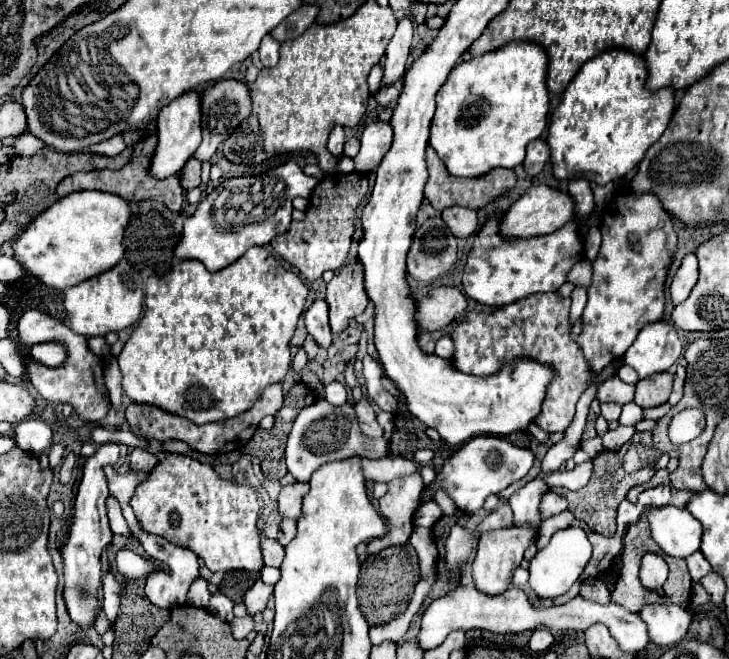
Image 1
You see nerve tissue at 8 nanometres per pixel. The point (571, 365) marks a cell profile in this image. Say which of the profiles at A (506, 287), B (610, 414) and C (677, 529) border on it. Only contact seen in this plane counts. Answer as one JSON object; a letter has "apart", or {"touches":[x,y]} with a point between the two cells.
{"A":{"touches":[527,296]},"B":"apart","C":"apart"}

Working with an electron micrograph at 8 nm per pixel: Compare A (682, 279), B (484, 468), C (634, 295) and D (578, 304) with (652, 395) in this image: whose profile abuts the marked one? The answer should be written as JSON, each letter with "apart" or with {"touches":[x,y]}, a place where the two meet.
{"A":"apart","B":"apart","C":"apart","D":"apart"}

